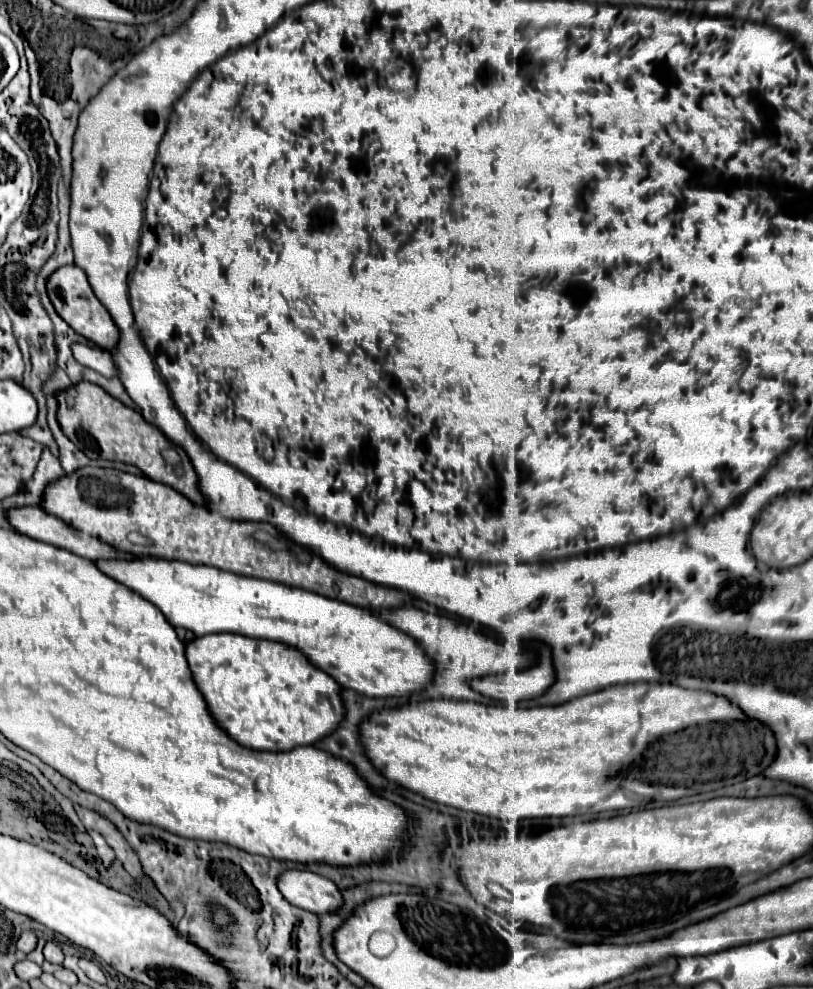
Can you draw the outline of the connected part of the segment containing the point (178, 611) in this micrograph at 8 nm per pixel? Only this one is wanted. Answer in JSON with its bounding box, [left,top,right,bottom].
[98,557,434,697]

